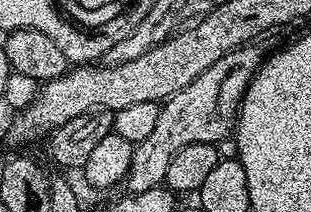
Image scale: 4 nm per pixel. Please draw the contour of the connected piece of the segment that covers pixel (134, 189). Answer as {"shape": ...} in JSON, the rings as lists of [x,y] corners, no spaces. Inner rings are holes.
{"shape":[[[248,45],[225,53],[221,61],[213,61],[213,65],[209,65],[209,69],[201,73],[201,77],[189,81],[185,89],[168,97],[160,106],[153,133],[149,133],[145,141],[134,144],[133,161],[125,180],[126,190],[130,194],[145,193],[145,189],[160,186],[165,177],[165,169],[169,169],[169,161],[173,161],[173,153],[185,149],[185,145],[219,145],[226,135],[228,138],[234,132],[243,95],[265,58],[264,52],[259,52],[257,48],[258,46]]]}

